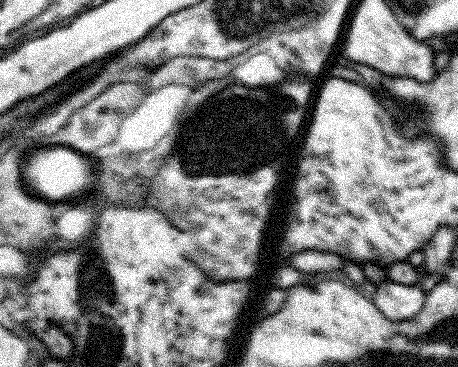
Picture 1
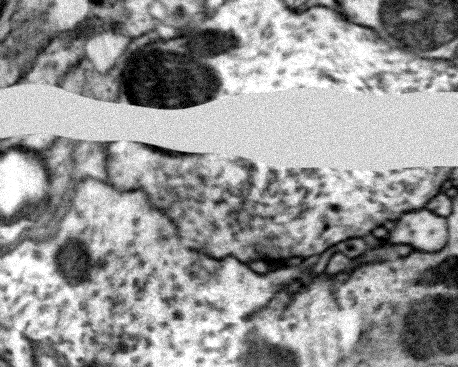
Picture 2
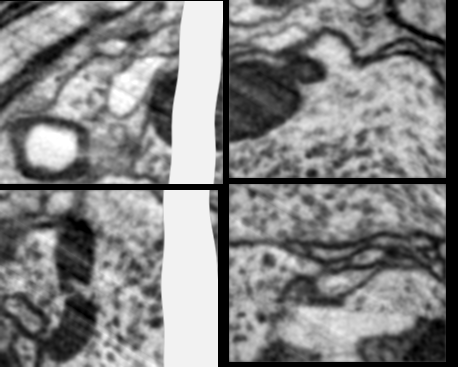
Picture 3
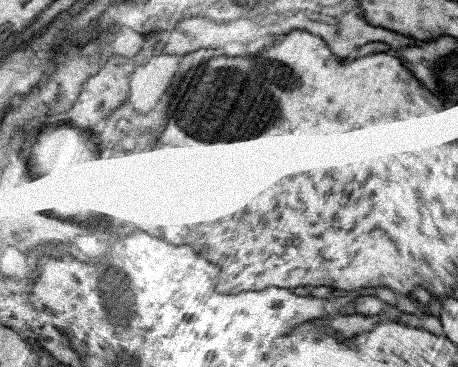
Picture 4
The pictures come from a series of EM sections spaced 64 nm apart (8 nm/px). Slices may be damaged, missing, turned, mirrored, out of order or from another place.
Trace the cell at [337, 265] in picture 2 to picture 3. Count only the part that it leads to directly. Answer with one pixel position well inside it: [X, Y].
[371, 256]

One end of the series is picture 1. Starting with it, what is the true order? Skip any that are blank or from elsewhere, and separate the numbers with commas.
1, 3, 4, 2

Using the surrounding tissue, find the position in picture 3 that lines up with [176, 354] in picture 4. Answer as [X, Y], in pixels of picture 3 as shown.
[122, 303]

